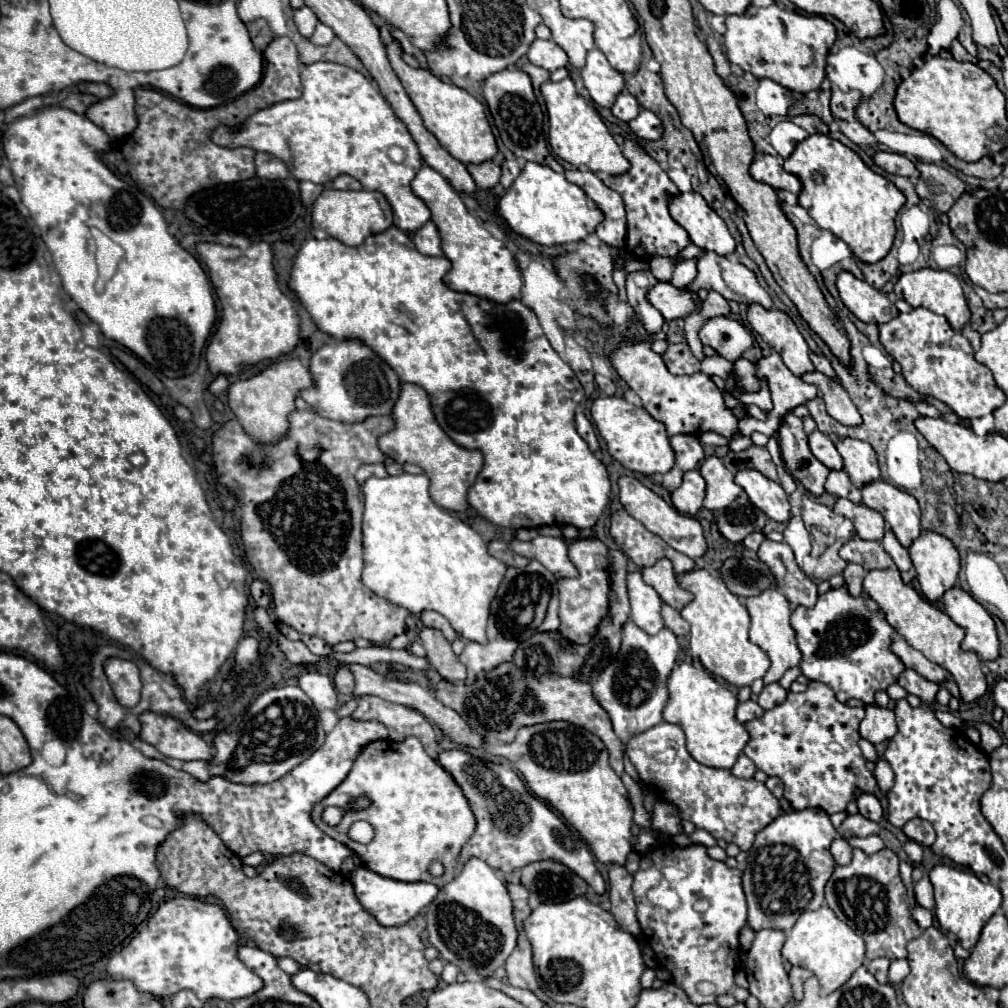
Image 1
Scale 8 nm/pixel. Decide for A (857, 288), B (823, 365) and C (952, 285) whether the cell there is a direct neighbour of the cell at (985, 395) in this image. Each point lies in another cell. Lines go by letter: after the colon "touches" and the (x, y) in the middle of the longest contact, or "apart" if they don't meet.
A: touches (890, 319)
B: apart
C: touches (939, 315)

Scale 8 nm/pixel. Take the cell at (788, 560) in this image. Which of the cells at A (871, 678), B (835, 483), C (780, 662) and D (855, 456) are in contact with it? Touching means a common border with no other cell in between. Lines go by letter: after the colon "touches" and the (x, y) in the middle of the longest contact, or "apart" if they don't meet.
A: touches (807, 606)
B: apart
C: touches (784, 596)
D: apart

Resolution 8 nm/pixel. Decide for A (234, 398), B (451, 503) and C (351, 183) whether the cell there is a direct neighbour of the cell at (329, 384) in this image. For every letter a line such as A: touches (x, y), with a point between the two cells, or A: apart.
A: touches (311, 377)
B: touches (397, 398)
C: apart

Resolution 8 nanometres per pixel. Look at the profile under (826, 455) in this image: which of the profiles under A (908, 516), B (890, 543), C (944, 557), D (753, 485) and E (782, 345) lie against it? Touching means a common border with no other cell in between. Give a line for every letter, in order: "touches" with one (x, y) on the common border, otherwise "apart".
A: apart
B: apart
C: apart
D: apart
E: apart

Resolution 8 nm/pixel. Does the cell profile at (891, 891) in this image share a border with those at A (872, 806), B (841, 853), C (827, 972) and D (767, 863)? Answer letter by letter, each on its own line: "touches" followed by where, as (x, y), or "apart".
A: apart
B: touches (850, 861)
C: touches (849, 927)
D: touches (827, 882)

